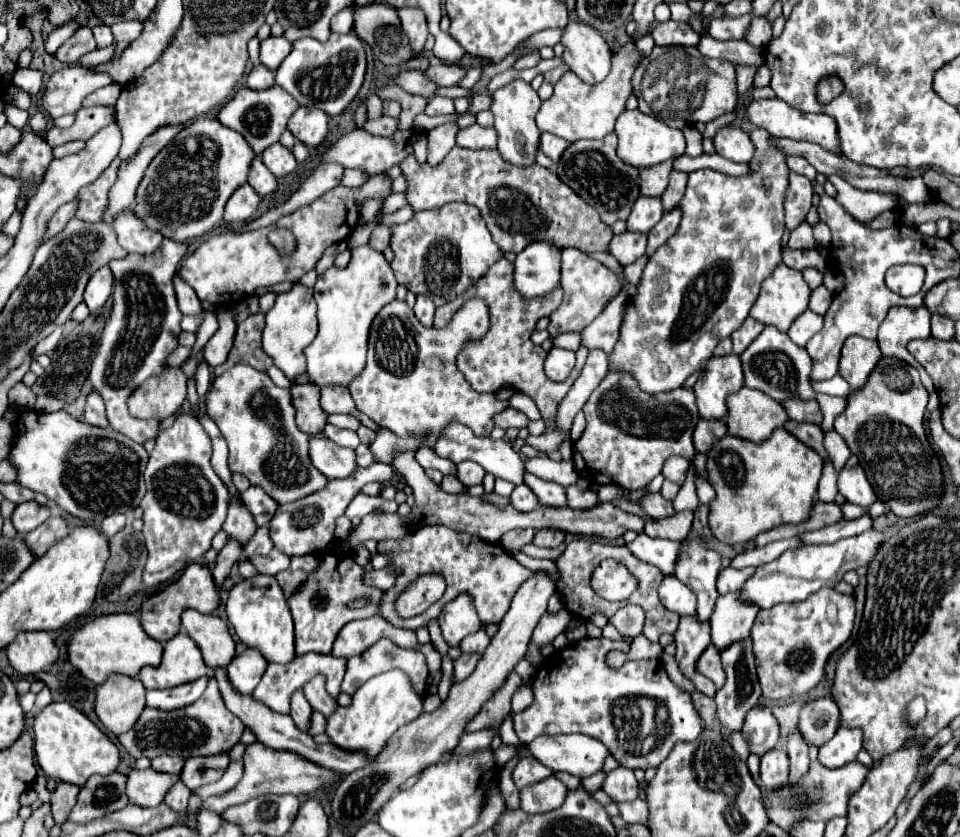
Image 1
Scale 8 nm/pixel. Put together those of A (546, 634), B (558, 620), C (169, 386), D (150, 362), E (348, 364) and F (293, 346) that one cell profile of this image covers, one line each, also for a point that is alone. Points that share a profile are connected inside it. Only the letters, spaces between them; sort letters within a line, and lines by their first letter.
A B
C
D
E
F

